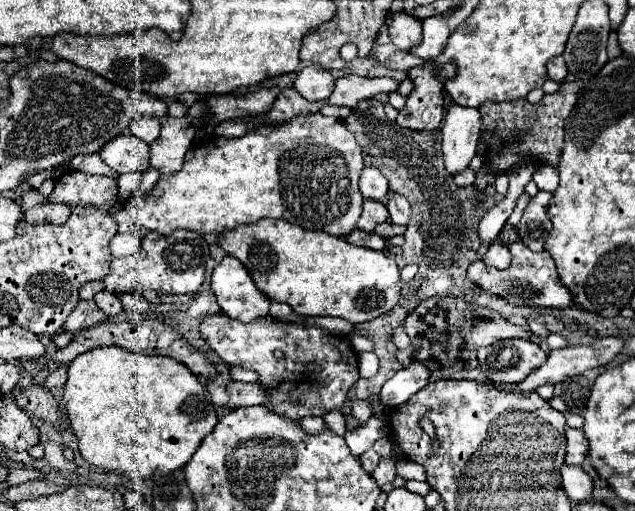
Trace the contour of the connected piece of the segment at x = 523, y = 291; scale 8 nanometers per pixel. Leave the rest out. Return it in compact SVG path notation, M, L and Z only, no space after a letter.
M513 242L509 244L511 250L511 266L507 270L497 270L491 266L485 266L483 260L475 260L469 266L469 274L473 274L473 282L479 284L483 290L497 294L501 298L505 298L511 304L517 306L547 306L547 308L567 308L573 302L571 292L567 290L567 286L561 286L561 280L557 276L555 270L555 262L551 258L549 252L533 252L529 250L523 242Z

